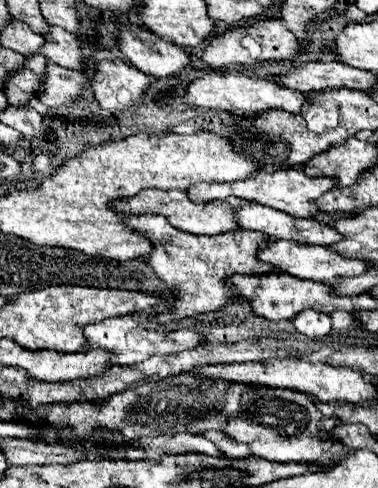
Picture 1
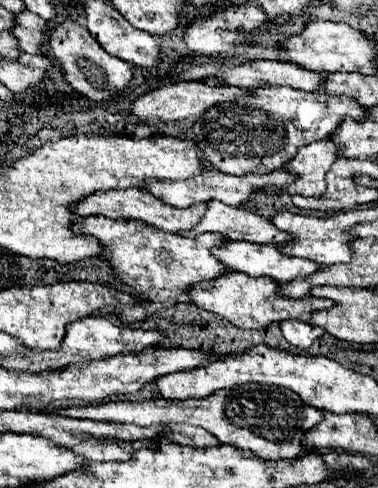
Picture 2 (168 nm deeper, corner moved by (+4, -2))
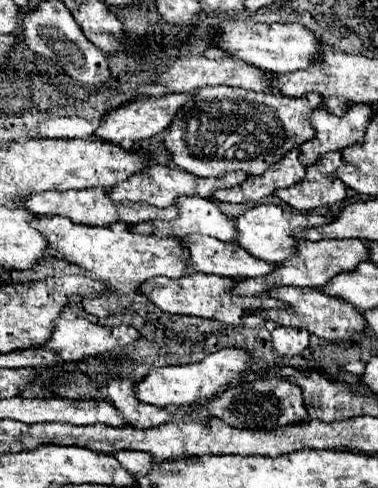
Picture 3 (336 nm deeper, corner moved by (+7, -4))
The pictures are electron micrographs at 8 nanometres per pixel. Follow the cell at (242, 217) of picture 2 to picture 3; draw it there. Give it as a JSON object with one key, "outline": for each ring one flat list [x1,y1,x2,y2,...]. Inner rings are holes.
{"outline":[[177,197,175,207,179,209,173,221,141,221,129,225,131,233,157,235,157,237,185,237,189,233,205,233,219,241,235,241,235,223,225,217,217,205,203,197]]}

